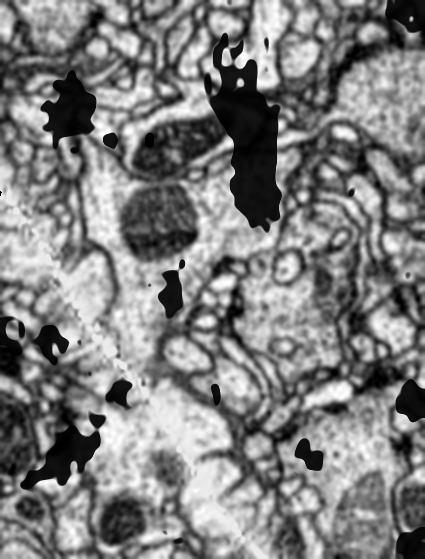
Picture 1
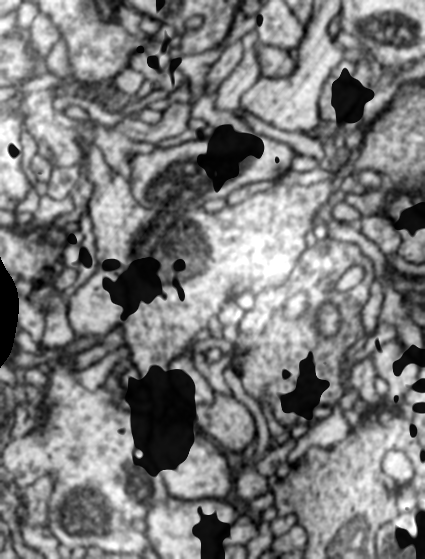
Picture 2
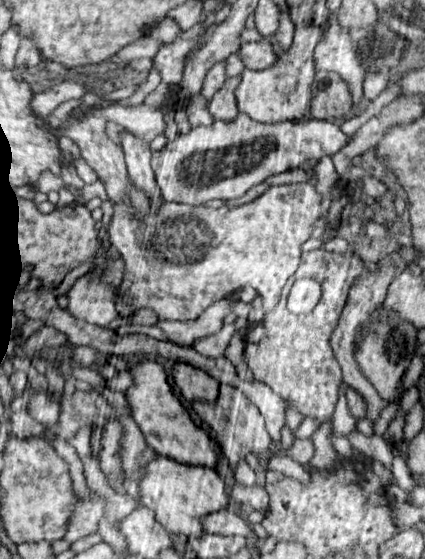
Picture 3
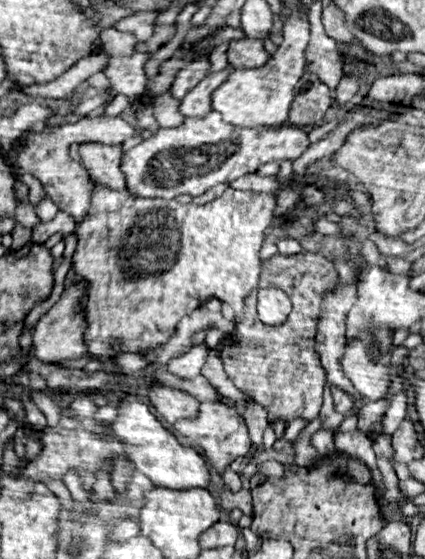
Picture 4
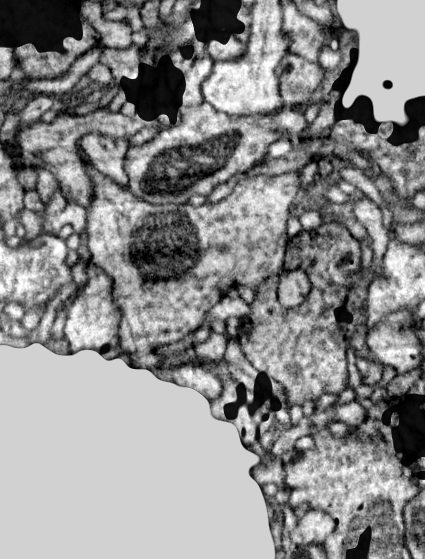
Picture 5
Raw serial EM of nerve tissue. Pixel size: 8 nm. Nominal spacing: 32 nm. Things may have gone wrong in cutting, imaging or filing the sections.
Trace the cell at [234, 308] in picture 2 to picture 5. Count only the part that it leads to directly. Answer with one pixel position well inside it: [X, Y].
[228, 306]

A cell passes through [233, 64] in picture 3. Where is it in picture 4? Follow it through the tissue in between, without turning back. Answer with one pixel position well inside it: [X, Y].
[218, 56]

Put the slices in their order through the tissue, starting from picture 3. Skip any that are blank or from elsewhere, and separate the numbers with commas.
3, 4, 5, 1, 2

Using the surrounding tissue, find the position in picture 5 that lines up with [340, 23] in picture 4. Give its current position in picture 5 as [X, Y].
[313, 0]

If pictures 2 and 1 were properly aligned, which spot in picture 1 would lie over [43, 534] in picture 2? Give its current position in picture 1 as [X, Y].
[85, 552]

